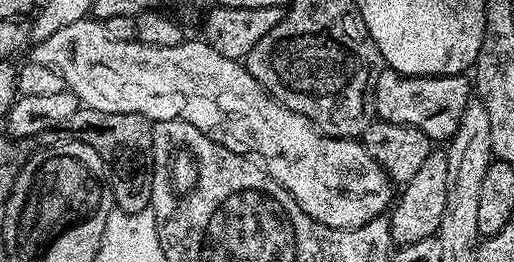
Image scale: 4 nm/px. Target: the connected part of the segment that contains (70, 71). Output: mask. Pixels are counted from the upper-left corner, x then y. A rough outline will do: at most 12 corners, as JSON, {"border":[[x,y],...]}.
{"border":[[88,18],[30,63],[82,107],[184,120],[330,228],[392,207],[325,135],[202,38],[117,42]]}

